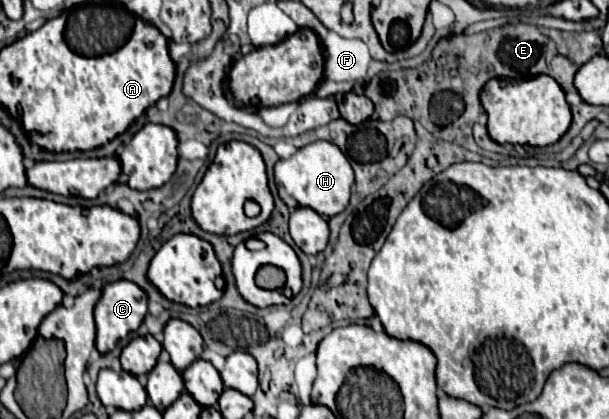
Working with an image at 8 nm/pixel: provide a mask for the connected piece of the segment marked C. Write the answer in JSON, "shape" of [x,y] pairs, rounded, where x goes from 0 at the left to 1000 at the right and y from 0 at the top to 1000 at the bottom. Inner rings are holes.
{"shape":[[[195,666],[169,685],[169,704],[156,728],[156,776],[159,776],[159,838],[182,838],[195,809],[209,804],[212,790],[225,790],[232,766],[241,752],[241,699],[218,671]]]}

